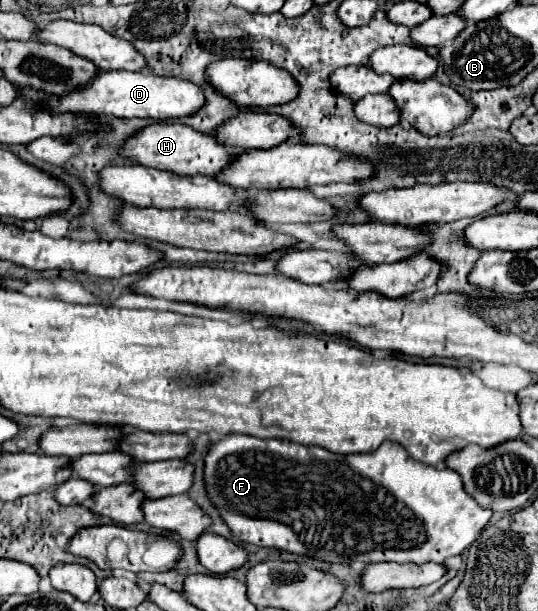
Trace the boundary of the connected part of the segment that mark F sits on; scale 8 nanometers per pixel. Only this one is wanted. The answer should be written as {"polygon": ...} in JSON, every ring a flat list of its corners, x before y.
{"polygon":[[231,434,225,440,217,442,211,446,207,458,205,458,205,484,207,484,207,494,215,502,215,506,221,512,221,518,225,524,231,528,233,534,237,534,243,542,251,542,257,546,269,546,269,548,279,548,295,554,309,554,319,560,327,562,363,562,363,564,373,564,373,562,415,562,423,564,427,560,431,562,443,562,451,556,463,554,481,534,493,512,489,508,479,508,471,496,463,490,461,476,457,476,451,468,437,470,433,466,421,464,411,460,407,452,399,444,381,444,373,454,333,454,329,450,323,450,319,446,303,446,303,444,293,444,285,440,259,440,253,436,241,436,241,434]]}

